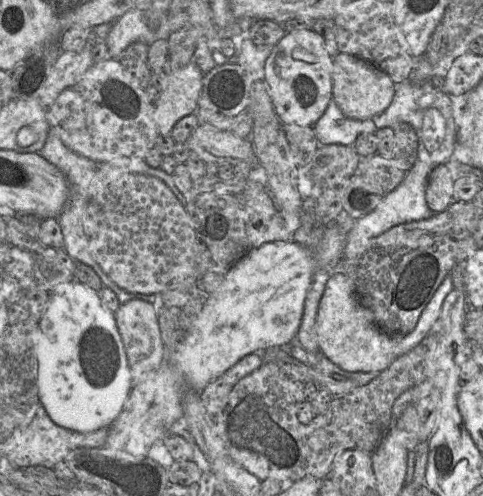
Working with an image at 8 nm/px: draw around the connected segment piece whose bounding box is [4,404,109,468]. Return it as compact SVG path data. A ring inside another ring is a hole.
M40 404L33 420L22 430L16 430L5 444L4 456L11 465L25 468L30 466L44 466L53 468L58 462L75 448L101 448L105 446L108 428L79 433L56 425L48 416L45 408Z

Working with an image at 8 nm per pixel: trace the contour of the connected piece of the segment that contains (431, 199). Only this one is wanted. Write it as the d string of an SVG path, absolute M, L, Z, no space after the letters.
M445 164L436 167L429 176L425 199L433 213L443 212L453 198L453 180Z

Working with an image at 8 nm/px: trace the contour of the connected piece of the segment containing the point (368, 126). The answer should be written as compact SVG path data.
M333 100L312 128L319 145L344 146L352 146L357 136L362 133L375 133L377 130L372 119L358 120L346 117Z

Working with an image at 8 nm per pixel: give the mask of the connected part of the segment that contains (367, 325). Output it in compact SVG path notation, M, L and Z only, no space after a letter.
M332 272L326 282L318 306L316 334L319 349L323 355L348 372L382 371L396 358L398 336L387 334L376 326L371 311L359 302L352 280L342 272Z

